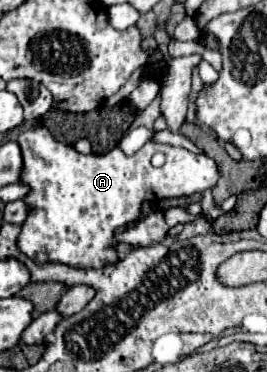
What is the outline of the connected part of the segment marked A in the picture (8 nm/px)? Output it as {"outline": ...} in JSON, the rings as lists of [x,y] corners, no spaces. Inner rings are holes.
{"outline":[[[39,125],[35,129],[27,129],[17,139],[21,153],[23,153],[23,173],[21,181],[31,187],[31,193],[25,201],[31,205],[29,217],[23,223],[21,235],[17,239],[17,247],[31,257],[35,263],[57,261],[73,267],[103,267],[107,263],[117,261],[115,245],[115,231],[133,223],[139,217],[143,201],[155,201],[165,197],[187,197],[193,193],[203,193],[215,187],[219,179],[219,169],[215,161],[207,155],[195,155],[183,147],[171,147],[161,143],[145,143],[135,155],[127,157],[121,149],[111,149],[105,155],[83,155],[77,153],[73,147],[57,141],[47,127]],[[155,153],[165,155],[163,167],[153,167],[151,157]]]}

